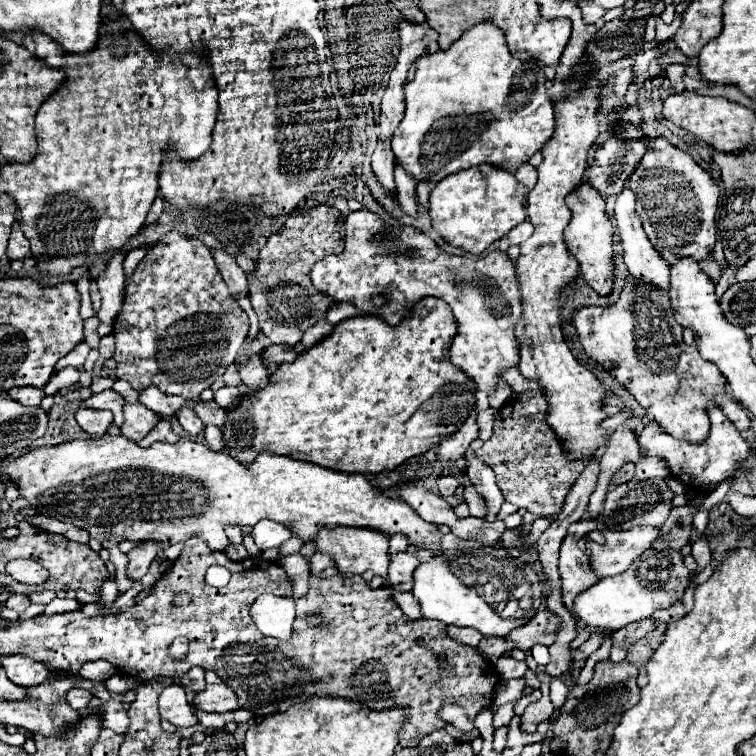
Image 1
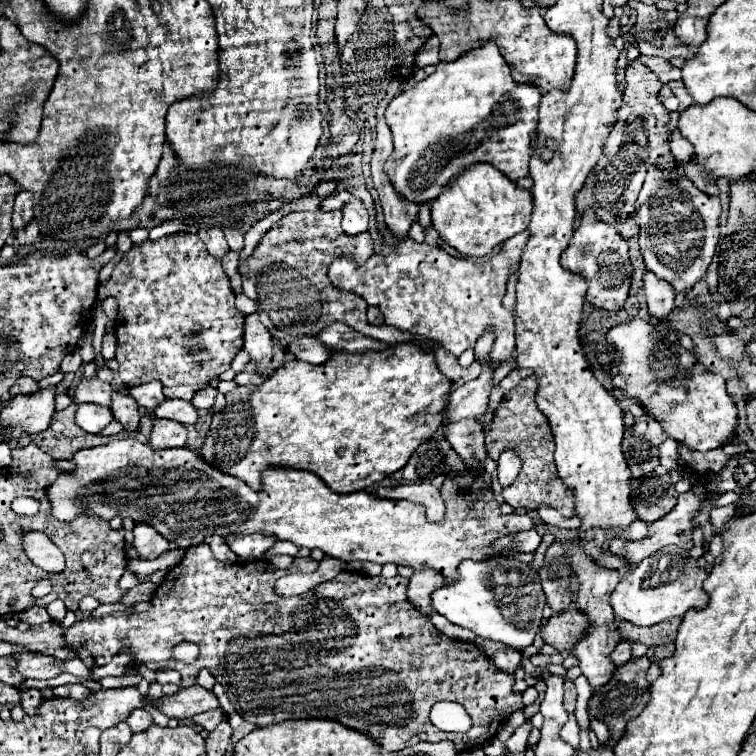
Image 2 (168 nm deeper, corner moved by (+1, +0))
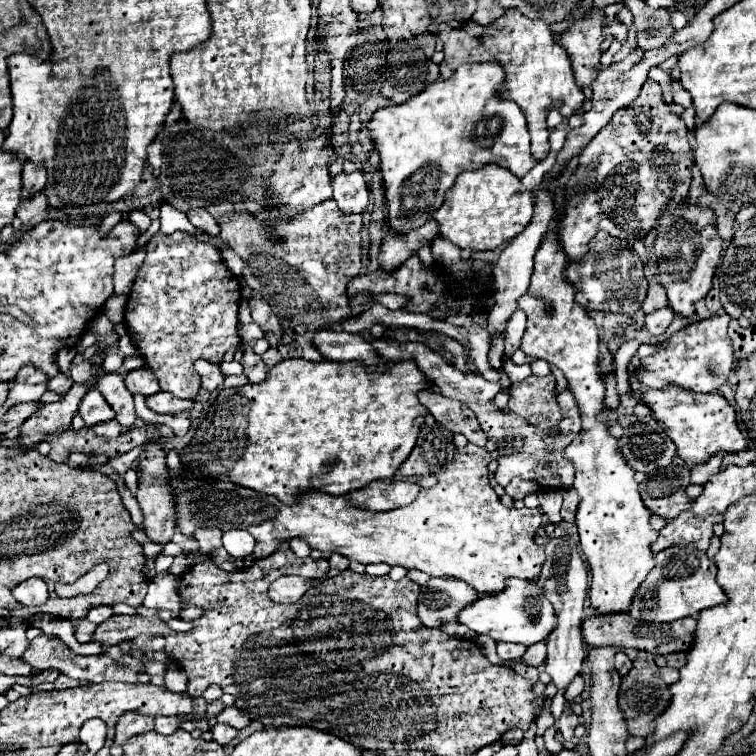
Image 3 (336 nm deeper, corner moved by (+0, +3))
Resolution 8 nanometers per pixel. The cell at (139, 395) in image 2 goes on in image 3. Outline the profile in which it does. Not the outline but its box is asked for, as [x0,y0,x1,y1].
[125,367,159,397]

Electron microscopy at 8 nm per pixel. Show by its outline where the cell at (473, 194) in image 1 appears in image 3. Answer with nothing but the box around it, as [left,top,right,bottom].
[435,165,533,251]

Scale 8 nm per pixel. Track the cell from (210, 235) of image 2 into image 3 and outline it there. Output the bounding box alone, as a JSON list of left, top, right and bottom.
[187,209,219,235]

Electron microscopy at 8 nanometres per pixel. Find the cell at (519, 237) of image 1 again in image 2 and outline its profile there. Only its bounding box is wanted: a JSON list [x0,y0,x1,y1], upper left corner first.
[328,230,528,362]

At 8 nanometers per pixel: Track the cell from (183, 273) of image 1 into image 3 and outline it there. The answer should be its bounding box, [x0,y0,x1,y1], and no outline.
[125,233,241,399]

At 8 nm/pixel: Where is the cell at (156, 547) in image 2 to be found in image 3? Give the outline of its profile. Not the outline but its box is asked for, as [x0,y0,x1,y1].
[137,443,175,545]

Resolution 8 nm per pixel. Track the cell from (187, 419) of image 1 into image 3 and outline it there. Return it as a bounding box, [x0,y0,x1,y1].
[147,391,193,415]

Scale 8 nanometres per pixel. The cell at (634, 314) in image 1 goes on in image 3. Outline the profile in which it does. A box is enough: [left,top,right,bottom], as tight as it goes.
[641,385,747,465]

